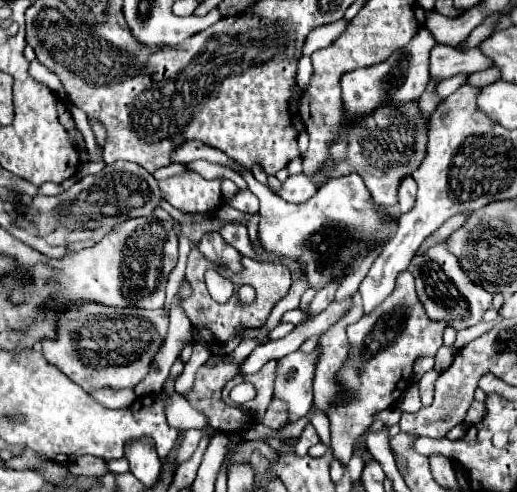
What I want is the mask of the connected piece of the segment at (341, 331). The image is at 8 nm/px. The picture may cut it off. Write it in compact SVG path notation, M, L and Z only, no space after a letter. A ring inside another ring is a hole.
M355 293L351 299L353 299L353 307L337 323L333 323L333 327L329 327L329 331L325 331L317 343L319 357L313 373L313 391L315 391L315 407L321 411L325 411L333 403L333 397L337 395L335 373L347 359L347 349L349 349L345 329L363 315L361 293Z

